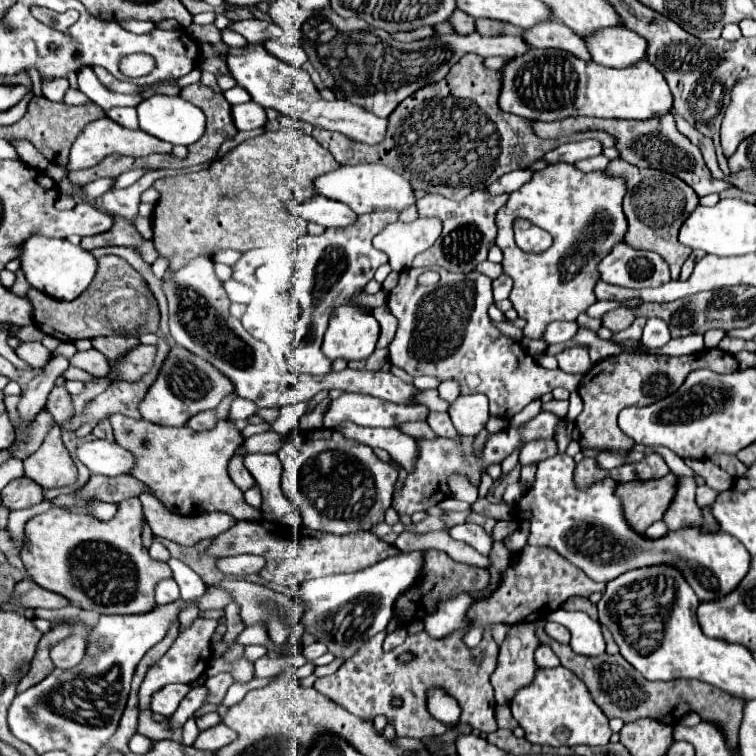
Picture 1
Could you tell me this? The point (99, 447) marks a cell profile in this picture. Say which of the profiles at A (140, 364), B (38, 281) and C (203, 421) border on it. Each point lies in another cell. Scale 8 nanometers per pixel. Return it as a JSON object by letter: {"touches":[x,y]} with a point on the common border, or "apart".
{"A":"apart","B":"apart","C":"apart"}

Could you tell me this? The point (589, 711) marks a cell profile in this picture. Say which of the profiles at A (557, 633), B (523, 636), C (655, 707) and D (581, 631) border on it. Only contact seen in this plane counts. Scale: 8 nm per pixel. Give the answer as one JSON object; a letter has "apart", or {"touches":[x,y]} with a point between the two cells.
{"A":"apart","B":{"touches":[525,686]},"C":{"touches":[587,689]},"D":"apart"}

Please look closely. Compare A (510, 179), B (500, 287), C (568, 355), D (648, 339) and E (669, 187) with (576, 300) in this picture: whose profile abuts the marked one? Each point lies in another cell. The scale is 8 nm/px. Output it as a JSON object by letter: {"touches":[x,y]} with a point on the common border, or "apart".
{"A":{"touches":[524,183]},"B":{"touches":[511,281]},"C":"apart","D":"apart","E":{"touches":[623,198]}}

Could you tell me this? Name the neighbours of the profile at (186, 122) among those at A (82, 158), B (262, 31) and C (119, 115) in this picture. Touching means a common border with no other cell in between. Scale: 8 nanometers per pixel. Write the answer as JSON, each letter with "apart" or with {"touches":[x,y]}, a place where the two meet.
{"A":{"touches":[156,137]},"B":"apart","C":{"touches":[137,117]}}

